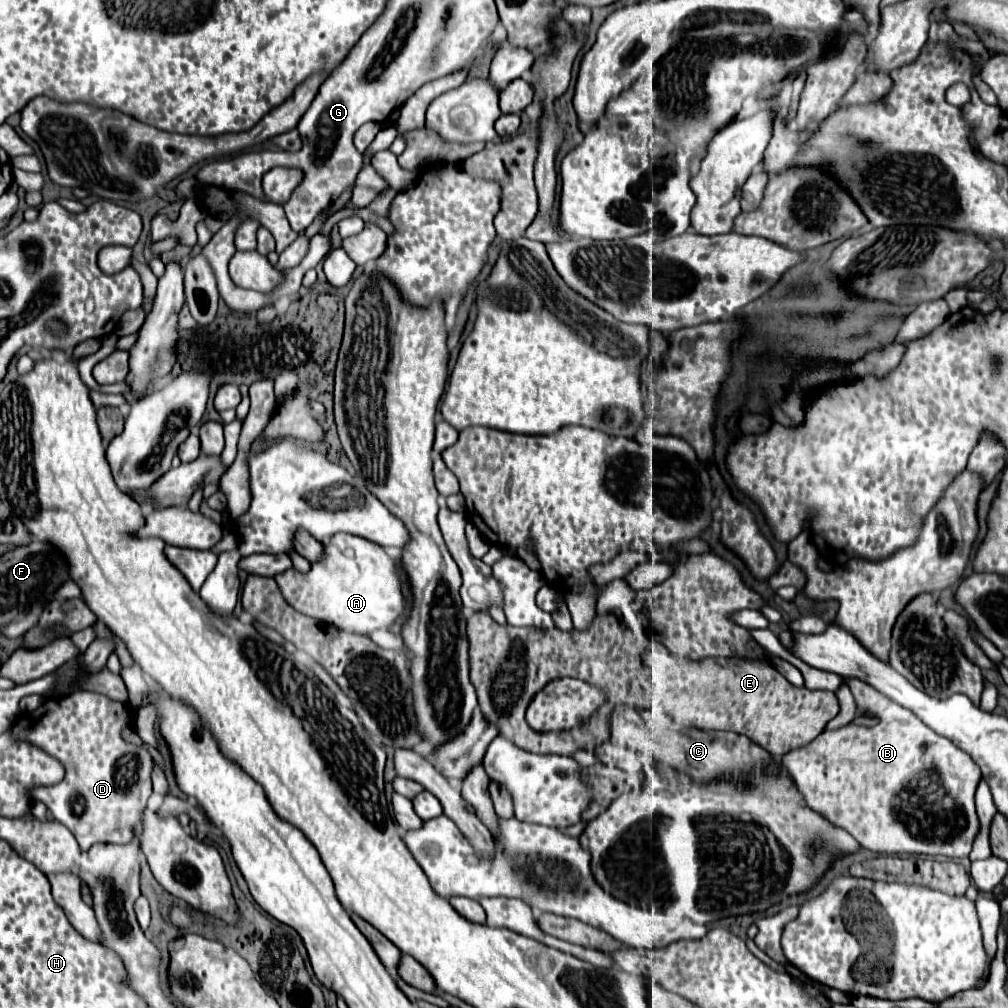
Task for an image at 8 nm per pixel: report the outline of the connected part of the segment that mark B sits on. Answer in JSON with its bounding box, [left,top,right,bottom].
[783,679,981,859]

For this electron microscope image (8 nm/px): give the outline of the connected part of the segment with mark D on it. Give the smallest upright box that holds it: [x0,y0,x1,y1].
[13,691,153,851]

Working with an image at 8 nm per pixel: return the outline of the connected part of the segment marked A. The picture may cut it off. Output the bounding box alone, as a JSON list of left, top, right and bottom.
[275,533,405,635]

